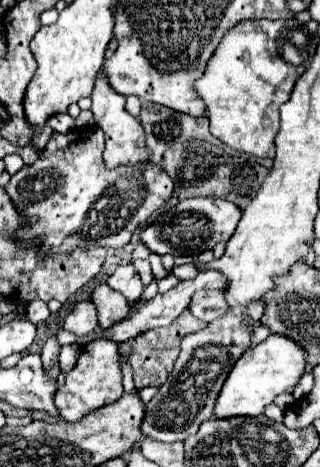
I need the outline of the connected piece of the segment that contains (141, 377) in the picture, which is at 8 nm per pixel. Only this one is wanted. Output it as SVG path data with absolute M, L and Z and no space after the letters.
M185 309L177 319L175 323L171 323L169 327L161 327L161 329L151 329L151 331L145 331L141 333L139 337L135 339L129 339L125 343L119 345L119 351L129 359L133 371L135 371L135 389L143 389L143 387L161 387L169 373L173 371L173 363L179 355L179 345L181 345L181 339L189 333L197 333L199 329L207 327L205 321L199 321L191 315L189 309Z

